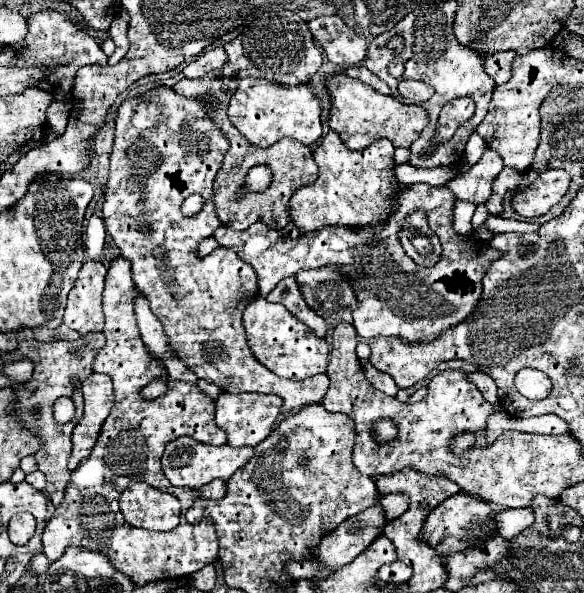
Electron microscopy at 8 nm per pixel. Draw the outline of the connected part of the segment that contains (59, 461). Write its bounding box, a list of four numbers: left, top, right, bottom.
[16,330,104,508]

